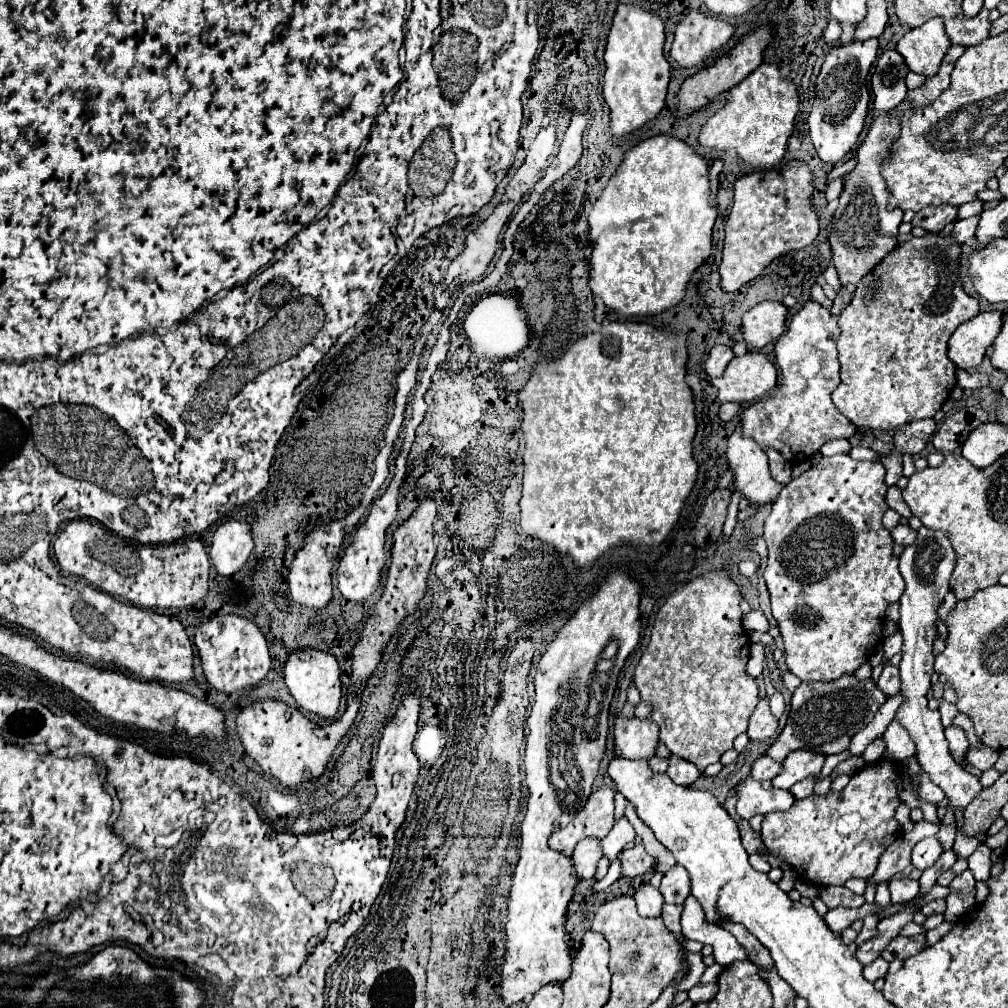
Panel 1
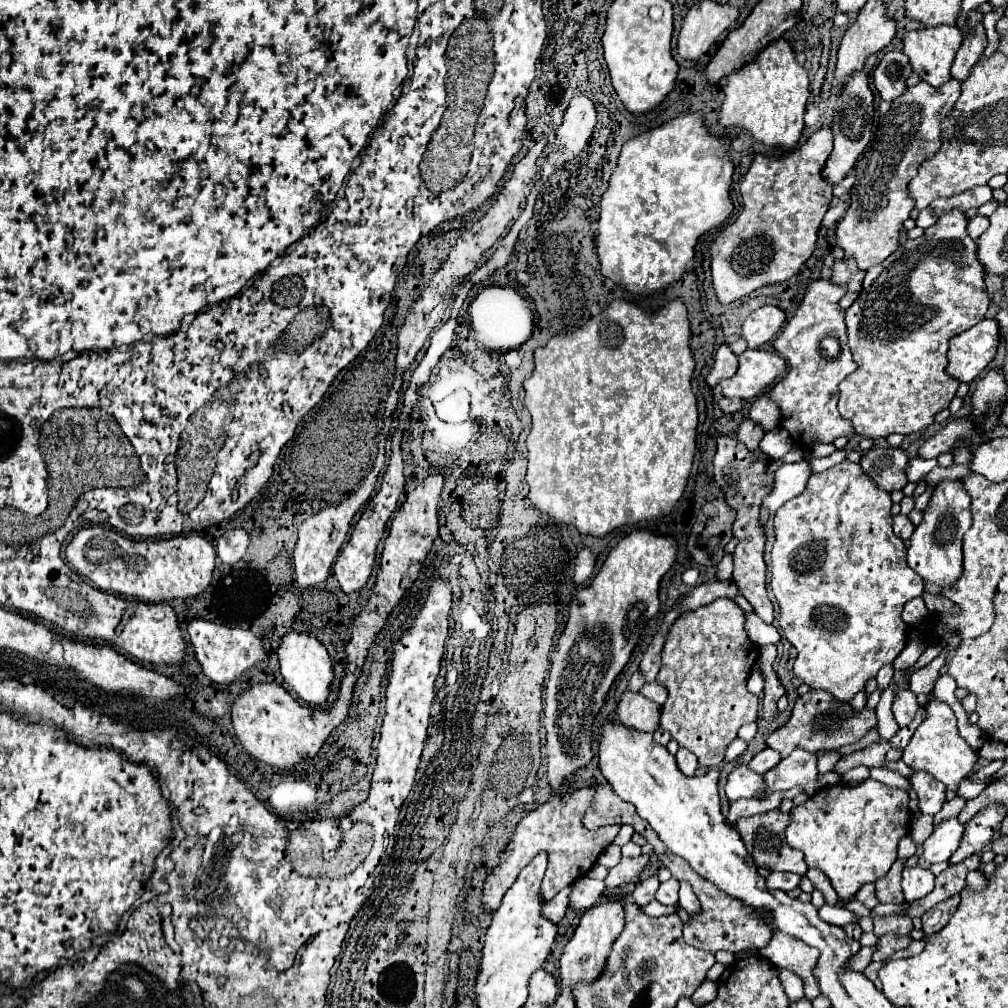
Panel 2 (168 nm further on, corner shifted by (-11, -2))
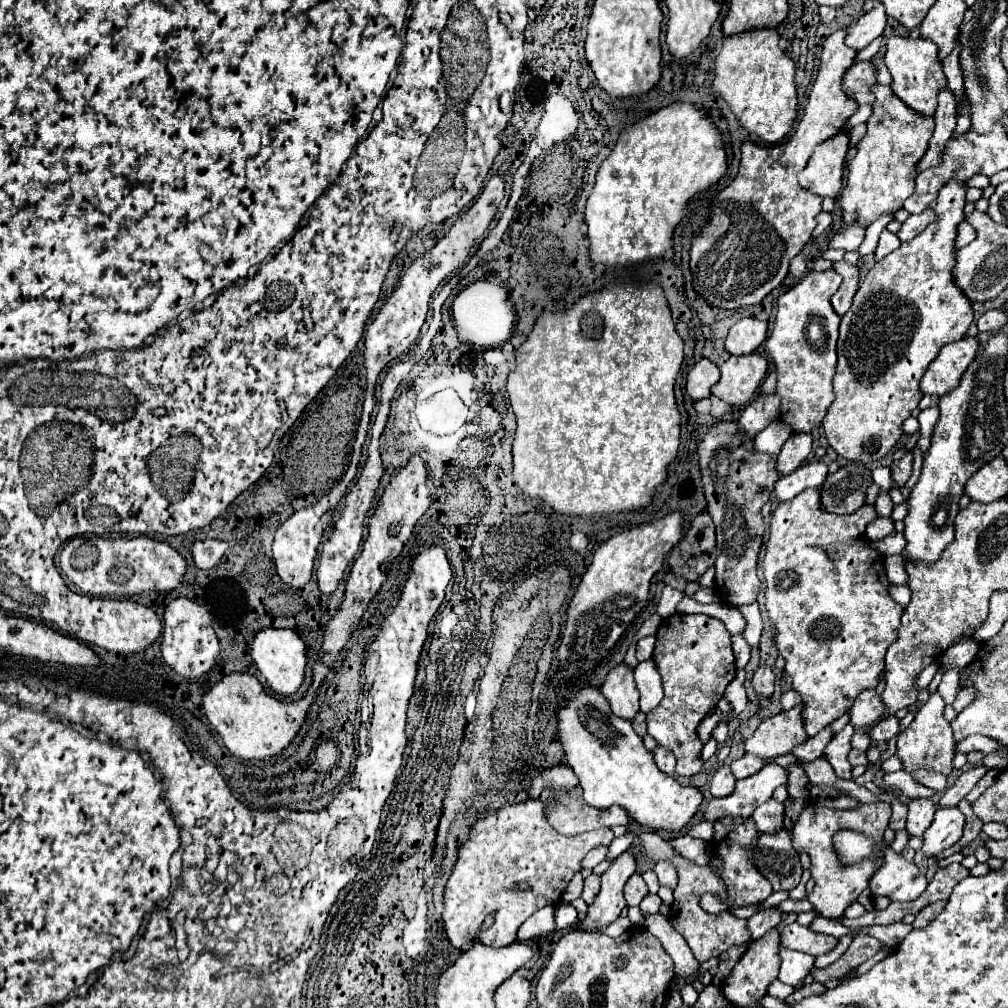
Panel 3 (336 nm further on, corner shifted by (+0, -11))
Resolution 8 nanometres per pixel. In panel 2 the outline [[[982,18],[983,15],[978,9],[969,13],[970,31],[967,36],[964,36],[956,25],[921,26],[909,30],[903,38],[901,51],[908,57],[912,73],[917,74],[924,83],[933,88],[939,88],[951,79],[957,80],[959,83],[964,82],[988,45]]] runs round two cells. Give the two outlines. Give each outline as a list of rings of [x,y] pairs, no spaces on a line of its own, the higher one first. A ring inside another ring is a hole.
[[[974,9],[969,13],[969,35],[963,37],[962,44],[951,67],[951,79],[957,80],[959,83],[966,80],[978,59],[981,59],[982,51],[988,45],[982,18],[983,15],[978,9]]]
[[[954,25],[919,27],[909,30],[903,38],[901,49],[908,57],[912,73],[917,74],[924,83],[939,88],[951,80],[951,67],[963,41],[963,32]]]

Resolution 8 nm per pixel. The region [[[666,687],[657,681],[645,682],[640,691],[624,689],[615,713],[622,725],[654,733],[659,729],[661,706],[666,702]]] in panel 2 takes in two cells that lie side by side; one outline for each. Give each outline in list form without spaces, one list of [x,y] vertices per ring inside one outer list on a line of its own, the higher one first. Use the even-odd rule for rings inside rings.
[[[657,681],[645,682],[645,684],[641,686],[639,692],[660,707],[664,705],[668,696],[666,687],[662,686]]]
[[[624,689],[615,713],[622,725],[654,733],[659,729],[661,707],[655,705],[639,691]]]

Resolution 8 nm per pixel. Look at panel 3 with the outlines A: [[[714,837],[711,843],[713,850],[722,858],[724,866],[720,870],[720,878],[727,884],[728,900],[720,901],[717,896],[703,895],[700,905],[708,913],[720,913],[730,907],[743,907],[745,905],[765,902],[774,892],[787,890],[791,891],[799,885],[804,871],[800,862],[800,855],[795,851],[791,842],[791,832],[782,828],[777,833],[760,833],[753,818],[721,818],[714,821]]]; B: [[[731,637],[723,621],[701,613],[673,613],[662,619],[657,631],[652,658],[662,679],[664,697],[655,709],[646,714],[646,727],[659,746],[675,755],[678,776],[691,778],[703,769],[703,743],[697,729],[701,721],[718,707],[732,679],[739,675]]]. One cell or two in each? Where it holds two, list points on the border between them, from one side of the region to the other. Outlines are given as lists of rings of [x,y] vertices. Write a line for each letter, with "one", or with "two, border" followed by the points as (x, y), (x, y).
A: two, border (760, 833), (755, 836), (755, 843), (747, 854), (751, 863), (770, 884), (773, 892)
B: one

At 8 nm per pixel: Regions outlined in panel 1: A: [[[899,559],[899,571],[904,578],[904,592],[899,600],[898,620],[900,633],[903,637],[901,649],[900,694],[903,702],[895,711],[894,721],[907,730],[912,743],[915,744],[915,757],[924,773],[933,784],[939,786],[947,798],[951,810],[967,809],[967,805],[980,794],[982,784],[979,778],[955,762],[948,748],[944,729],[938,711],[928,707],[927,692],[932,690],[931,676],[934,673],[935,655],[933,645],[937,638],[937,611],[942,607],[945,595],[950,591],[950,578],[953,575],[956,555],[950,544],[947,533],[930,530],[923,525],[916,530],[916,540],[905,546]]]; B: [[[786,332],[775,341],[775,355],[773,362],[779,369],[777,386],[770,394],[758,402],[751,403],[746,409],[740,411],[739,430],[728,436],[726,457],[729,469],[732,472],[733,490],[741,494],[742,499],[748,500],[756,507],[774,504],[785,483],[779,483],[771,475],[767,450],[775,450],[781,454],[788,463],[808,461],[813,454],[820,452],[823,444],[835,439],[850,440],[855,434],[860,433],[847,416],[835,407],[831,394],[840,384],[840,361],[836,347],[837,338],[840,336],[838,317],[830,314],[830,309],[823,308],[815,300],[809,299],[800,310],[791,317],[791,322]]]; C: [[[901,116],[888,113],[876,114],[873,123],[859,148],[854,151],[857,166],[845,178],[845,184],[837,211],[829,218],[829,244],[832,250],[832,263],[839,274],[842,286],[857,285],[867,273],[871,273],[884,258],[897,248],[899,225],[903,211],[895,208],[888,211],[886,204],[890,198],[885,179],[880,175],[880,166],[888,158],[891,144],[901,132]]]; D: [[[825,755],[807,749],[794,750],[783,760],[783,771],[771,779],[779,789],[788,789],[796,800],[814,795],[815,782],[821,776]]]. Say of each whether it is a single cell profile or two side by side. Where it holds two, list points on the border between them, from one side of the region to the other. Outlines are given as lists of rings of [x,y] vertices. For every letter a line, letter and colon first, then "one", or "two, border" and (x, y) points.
A: one
B: two, border (738, 430), (750, 437), (764, 453)
C: one
D: two, border (817, 778), (805, 777), (788, 789)

